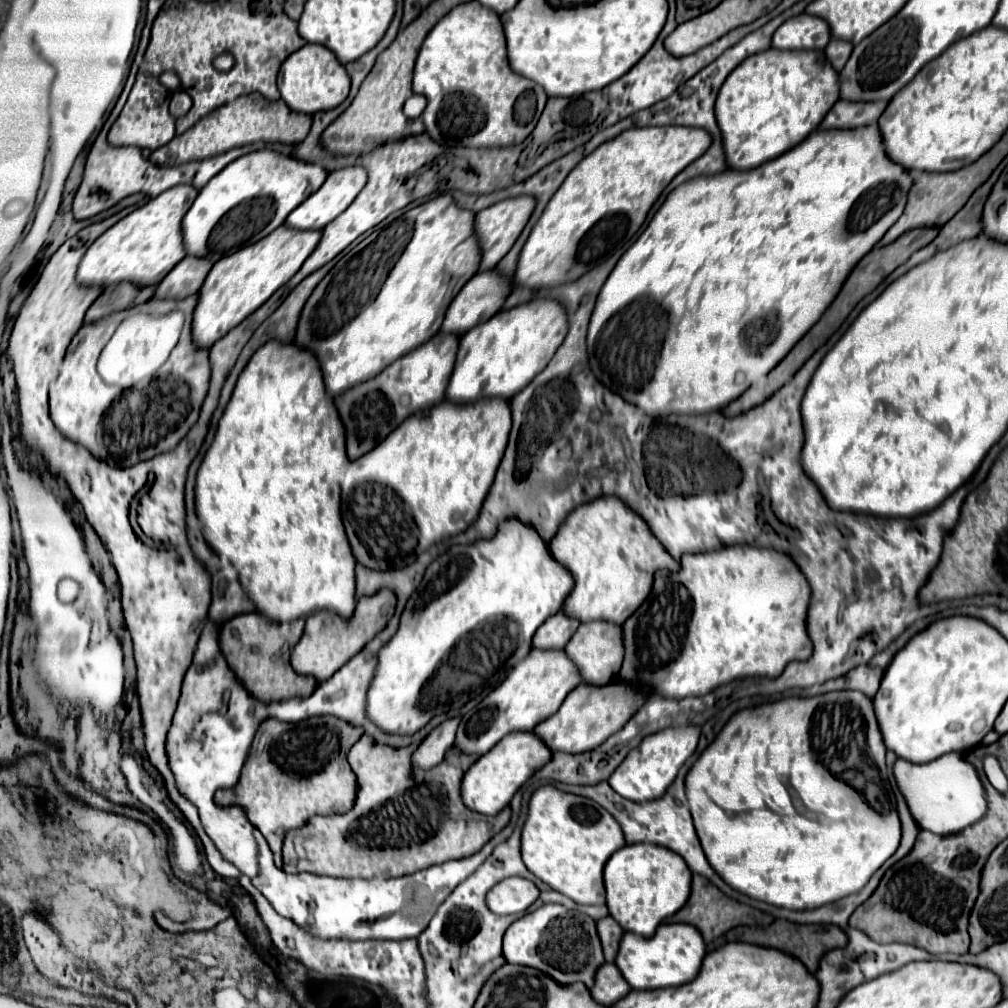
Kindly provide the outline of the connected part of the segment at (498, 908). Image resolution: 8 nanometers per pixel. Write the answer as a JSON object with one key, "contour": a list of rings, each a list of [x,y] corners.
{"contour":[[[510,877],[510,879],[502,879],[502,883],[494,885],[488,891],[488,907],[498,913],[498,915],[510,915],[510,913],[522,913],[526,911],[536,899],[538,899],[540,891],[538,887],[528,881],[528,879],[520,879],[520,877]]]}

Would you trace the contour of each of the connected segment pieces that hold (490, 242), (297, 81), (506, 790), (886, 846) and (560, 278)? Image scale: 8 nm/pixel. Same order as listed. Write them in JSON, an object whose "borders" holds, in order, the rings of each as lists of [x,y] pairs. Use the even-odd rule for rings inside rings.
{"borders":[[[[512,197],[512,199],[504,199],[504,201],[476,213],[476,229],[478,229],[476,233],[478,233],[478,241],[482,245],[482,253],[484,253],[480,271],[494,269],[498,265],[498,261],[512,249],[512,245],[520,237],[522,229],[526,227],[534,207],[536,207],[534,197]]],[[[304,45],[294,51],[280,67],[278,89],[286,105],[298,113],[316,113],[338,107],[350,93],[350,77],[336,55],[324,45]]],[[[530,731],[510,733],[510,737],[504,737],[502,741],[498,741],[494,749],[484,753],[466,771],[464,781],[462,781],[462,799],[466,807],[480,811],[484,815],[500,813],[510,803],[514,793],[522,787],[522,783],[526,783],[542,765],[546,765],[550,757],[552,753],[546,751],[542,741],[538,741],[538,737],[534,737]]],[[[832,691],[816,697],[784,697],[778,701],[762,703],[756,707],[742,709],[730,717],[718,737],[702,751],[694,767],[686,775],[686,797],[694,817],[694,827],[704,847],[704,853],[714,867],[714,871],[734,889],[770,905],[788,907],[788,909],[814,909],[826,903],[838,901],[850,893],[860,891],[872,873],[898,849],[900,843],[900,819],[896,811],[896,799],[886,773],[886,745],[882,745],[882,733],[874,715],[872,699],[858,691]],[[870,785],[870,801],[862,787]]],[[[634,127],[618,137],[602,143],[596,151],[584,157],[566,177],[562,187],[554,193],[546,205],[542,217],[534,225],[518,259],[514,281],[520,287],[540,289],[556,287],[562,283],[576,281],[586,271],[594,269],[608,259],[618,247],[632,241],[642,227],[648,211],[664,191],[664,187],[692,161],[696,161],[710,147],[710,133],[694,127]]]]}

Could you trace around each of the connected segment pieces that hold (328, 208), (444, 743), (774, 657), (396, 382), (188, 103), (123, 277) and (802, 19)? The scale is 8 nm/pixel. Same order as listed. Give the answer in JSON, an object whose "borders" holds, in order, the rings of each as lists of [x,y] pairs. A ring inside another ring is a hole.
{"borders":[[[[344,167],[338,171],[332,171],[328,175],[328,179],[324,181],[324,185],[312,193],[304,203],[300,203],[286,219],[286,225],[294,227],[294,229],[324,229],[332,219],[336,219],[354,199],[356,195],[362,191],[362,187],[366,185],[368,177],[366,177],[366,169],[364,167]]],[[[460,717],[448,719],[444,723],[440,723],[426,739],[424,743],[418,747],[418,751],[414,753],[414,765],[420,769],[430,769],[434,765],[438,765],[444,759],[444,753],[448,747],[452,747],[454,743],[454,733],[460,725]]],[[[726,545],[726,549],[712,553],[686,553],[680,563],[682,569],[658,579],[654,593],[626,619],[626,657],[618,673],[620,679],[650,685],[662,697],[700,697],[738,677],[778,677],[790,661],[812,657],[812,641],[806,633],[810,585],[786,553],[752,545]]],[[[438,333],[428,343],[388,365],[374,379],[364,381],[334,399],[346,427],[346,449],[350,461],[356,461],[382,443],[406,417],[444,399],[450,373],[454,371],[458,341],[460,337],[456,333]]],[[[174,91],[172,93],[172,101],[170,101],[170,113],[174,115],[174,117],[182,117],[182,115],[186,115],[188,111],[190,111],[190,107],[192,107],[192,99],[190,99],[190,95],[186,93],[186,91]]],[[[178,185],[166,189],[158,197],[150,199],[142,207],[134,209],[130,215],[120,219],[90,245],[80,261],[76,281],[86,287],[108,287],[120,281],[132,281],[146,287],[162,281],[164,275],[186,257],[182,243],[182,217],[186,215],[198,193],[200,191],[192,185]]],[[[802,13],[784,21],[772,39],[776,49],[824,49],[832,39],[830,25],[814,15]]]]}

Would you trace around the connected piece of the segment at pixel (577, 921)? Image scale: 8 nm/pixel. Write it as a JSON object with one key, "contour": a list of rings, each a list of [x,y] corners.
{"contour":[[[546,903],[516,919],[504,933],[504,957],[508,963],[540,969],[562,985],[582,981],[588,987],[594,985],[594,975],[604,963],[596,921],[582,911],[568,909],[560,903]]]}

